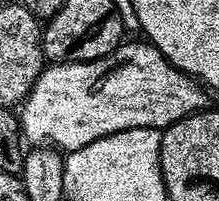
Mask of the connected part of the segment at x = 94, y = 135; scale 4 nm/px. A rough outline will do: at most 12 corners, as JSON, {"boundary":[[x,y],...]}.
{"boundary":[[148,40],[42,69],[22,138],[72,151],[200,110]]}

